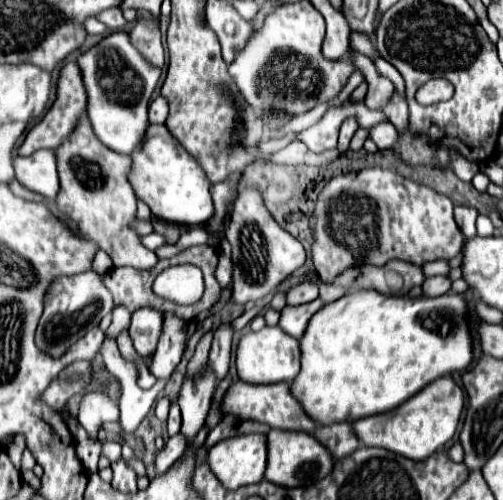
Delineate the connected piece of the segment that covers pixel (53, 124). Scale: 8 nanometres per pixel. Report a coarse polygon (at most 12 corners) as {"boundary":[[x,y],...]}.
{"boundary":[[76,63],[60,69],[56,99],[18,155],[56,149],[86,111]]}

